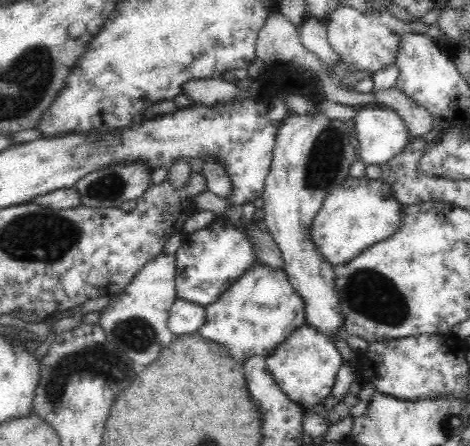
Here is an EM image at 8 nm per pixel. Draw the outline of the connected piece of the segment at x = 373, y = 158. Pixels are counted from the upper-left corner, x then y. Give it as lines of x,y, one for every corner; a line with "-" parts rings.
357,108
352,134
364,165
381,165
408,145
407,124
391,108

